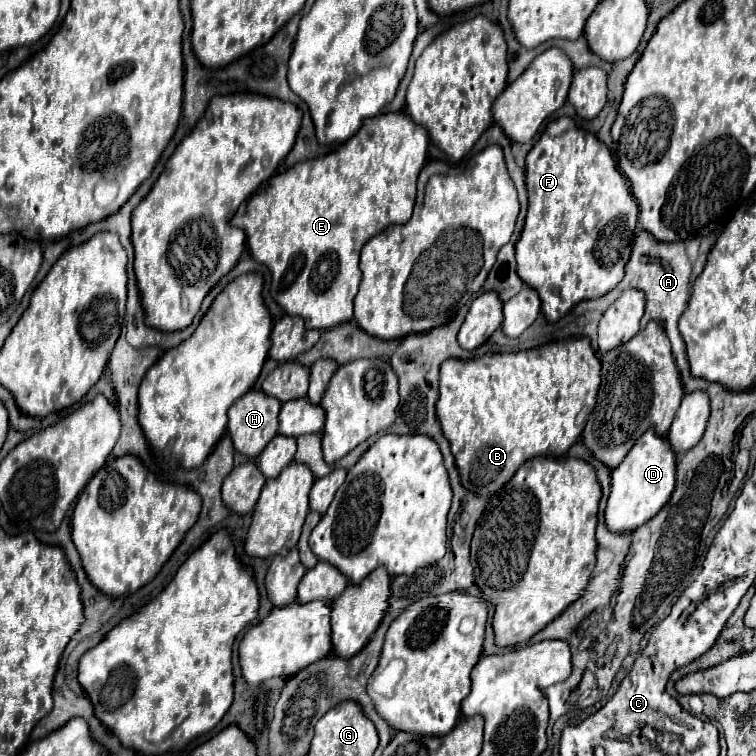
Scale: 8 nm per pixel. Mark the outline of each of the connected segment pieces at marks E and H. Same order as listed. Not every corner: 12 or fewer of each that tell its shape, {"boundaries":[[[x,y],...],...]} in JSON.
{"boundaries":[[[380,114],[234,214],[306,330],[352,320],[360,250],[412,216],[428,132]],[[250,390],[228,412],[234,448],[258,458],[278,434],[280,402]]]}

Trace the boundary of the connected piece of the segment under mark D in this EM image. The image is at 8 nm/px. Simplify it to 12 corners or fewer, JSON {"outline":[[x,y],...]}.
{"outline":[[654,428],[612,470],[610,532],[654,518],[676,486],[676,456]]}

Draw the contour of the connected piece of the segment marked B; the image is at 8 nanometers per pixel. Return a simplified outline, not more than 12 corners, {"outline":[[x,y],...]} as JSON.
{"outline":[[588,338],[446,360],[466,490],[564,456],[596,406]]}

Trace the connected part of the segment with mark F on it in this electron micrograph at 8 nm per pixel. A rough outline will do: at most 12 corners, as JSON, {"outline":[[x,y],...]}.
{"outline":[[572,118],[528,152],[516,272],[546,320],[624,278],[638,204]]}

